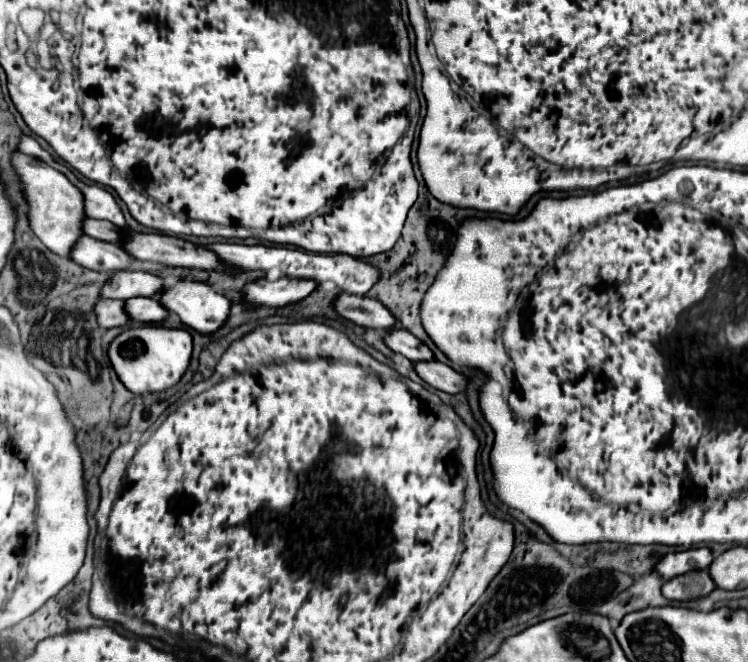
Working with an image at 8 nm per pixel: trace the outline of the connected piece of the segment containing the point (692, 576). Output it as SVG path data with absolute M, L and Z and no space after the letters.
M692 570L664 582L662 594L668 600L696 600L708 596L714 588L716 584L712 582L708 570Z

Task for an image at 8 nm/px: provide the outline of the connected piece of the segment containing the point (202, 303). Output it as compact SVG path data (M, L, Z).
M182 280L160 294L164 308L178 314L180 320L200 334L214 334L226 326L232 304L226 296L214 292L208 284Z

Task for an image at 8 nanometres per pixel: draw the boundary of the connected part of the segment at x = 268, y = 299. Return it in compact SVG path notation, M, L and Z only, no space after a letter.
M260 278L258 282L244 288L246 300L254 306L288 306L296 304L304 298L308 298L318 284L314 280L296 280L296 278L280 278L276 282L270 282L266 278Z

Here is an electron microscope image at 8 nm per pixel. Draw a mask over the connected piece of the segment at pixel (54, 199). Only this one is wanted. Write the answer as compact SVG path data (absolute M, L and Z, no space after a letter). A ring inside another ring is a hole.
M22 152L14 154L14 168L20 174L24 188L26 188L26 194L28 194L32 230L46 244L48 250L70 260L72 250L76 248L76 242L84 236L86 212L84 212L82 192L62 172L58 172L52 166L44 164L42 160L26 156Z

